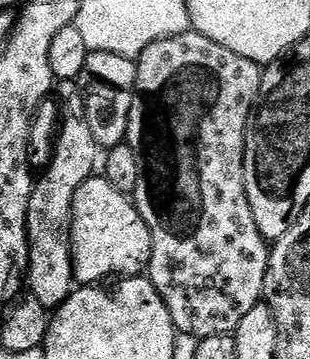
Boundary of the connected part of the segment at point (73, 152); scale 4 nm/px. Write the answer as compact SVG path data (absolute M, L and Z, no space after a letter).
M76 100L68 106L69 118L65 120L60 135L56 138L56 151L52 154L52 163L48 166L44 178L37 177L32 187L30 204L28 205L28 269L26 271L27 293L38 300L38 304L55 308L72 295L74 275L72 273L72 205L78 188L86 179L93 177L98 170L98 147L90 132L90 124L84 119L84 103Z

